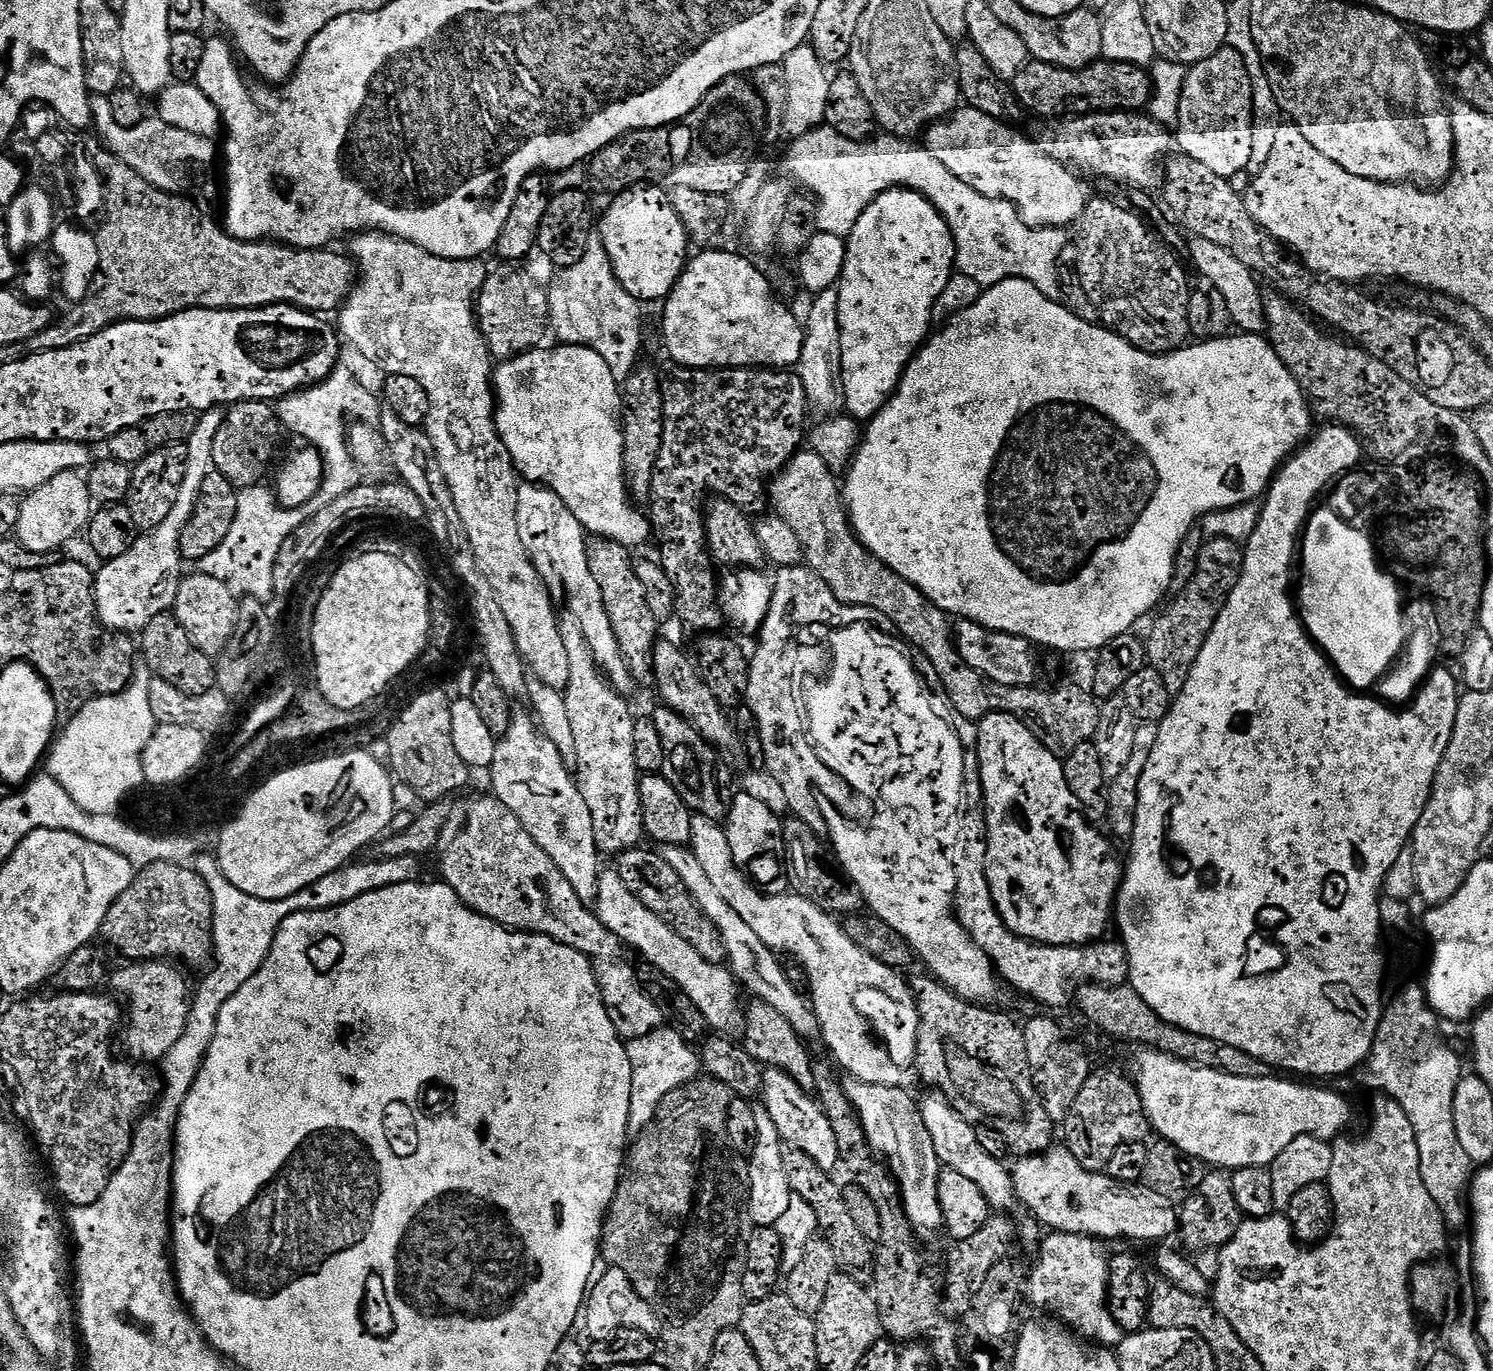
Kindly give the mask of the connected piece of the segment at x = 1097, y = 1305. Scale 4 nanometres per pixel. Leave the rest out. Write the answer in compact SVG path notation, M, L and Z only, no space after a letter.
M1066 1233L1066 1238L1079 1238L1080 1244L1039 1245L1040 1257L1031 1269L1030 1303L1041 1308L1041 1313L1055 1318L1085 1341L1115 1349L1126 1333L1111 1317L1108 1308L1109 1257L1104 1257L1105 1246L1099 1239L1078 1233Z

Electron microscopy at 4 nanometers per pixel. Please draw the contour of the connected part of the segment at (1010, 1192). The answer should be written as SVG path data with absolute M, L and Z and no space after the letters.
M929 1092L919 1101L920 1113L923 1114L923 1122L926 1130L930 1130L930 1138L934 1138L934 1150L938 1154L941 1165L944 1168L953 1168L958 1174L963 1174L982 1190L989 1205L993 1209L1017 1207L1018 1201L1015 1186L1012 1185L1012 1173L1006 1167L1003 1168L986 1149L980 1145L980 1140L976 1137L977 1129L969 1120L964 1120L956 1110L954 1110L947 1099L937 1092Z

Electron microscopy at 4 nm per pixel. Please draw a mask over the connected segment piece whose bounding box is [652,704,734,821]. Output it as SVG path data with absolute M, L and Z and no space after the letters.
M660 704L652 714L652 724L660 740L664 754L662 775L678 792L681 800L687 803L693 813L719 821L727 817L727 810L734 795L733 788L720 786L716 776L716 760L713 749L692 727L687 719L669 707Z

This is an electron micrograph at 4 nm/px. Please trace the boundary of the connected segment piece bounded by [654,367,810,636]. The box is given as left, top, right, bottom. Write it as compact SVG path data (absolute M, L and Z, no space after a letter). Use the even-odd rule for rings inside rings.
M684 367L681 372L676 372L675 374L672 374L670 372L667 373L667 376L666 376L666 451L663 450L662 452L660 452L658 454L657 462L658 462L658 465L663 466L662 472L664 470L665 474L670 476L672 481L678 483L679 492L675 492L675 490L672 488L664 488L662 490L661 490L661 488L659 489L658 499L655 501L655 504L657 503L656 508L658 511L660 511L660 529L658 529L657 532L655 529L654 534L655 534L655 537L657 534L658 538L660 540L660 556L658 555L658 562L664 569L669 580L671 580L671 582L675 586L675 593L674 593L674 613L675 613L675 615L674 616L675 616L675 619L677 620L677 622L679 620L684 631L686 631L690 634L696 634L695 636L716 634L716 633L719 633L723 629L721 627L723 625L725 626L725 624L726 624L725 615L723 613L723 610L722 610L722 607L720 604L720 599L719 599L720 586L718 583L718 576L717 576L717 580L716 580L716 576L710 566L710 564L712 565L712 558L711 558L711 555L708 553L708 550L706 547L707 543L706 543L704 514L696 514L696 511L699 510L700 508L702 508L702 501L700 501L699 497L706 492L717 492L717 493L714 493L717 497L731 501L732 503L734 503L735 505L740 507L745 512L753 512L752 510L762 509L764 504L766 506L766 491L768 488L768 481L772 477L775 477L777 472L783 471L785 464L787 464L788 461L791 460L792 457L795 456L797 452L801 451L803 444L800 444L800 443L802 443L803 440L805 443L806 428L805 428L805 432L804 432L804 419L806 419L807 416L810 416L810 407L809 407L806 390L803 388L803 379L800 376L798 376L795 371L792 371L792 370L769 370L767 368L686 368L686 367ZM684 442L688 442L688 444L694 444L694 448L692 448L692 450L688 450L688 452L684 452L684 454L686 454L686 456L682 456L682 460L684 460L684 462L680 462L680 460L678 460L678 454L680 454L680 452L682 452L682 448L684 448L684 446L682 446L682 444L684 444ZM667 452L676 452L676 456L674 456L674 458L668 458Z

